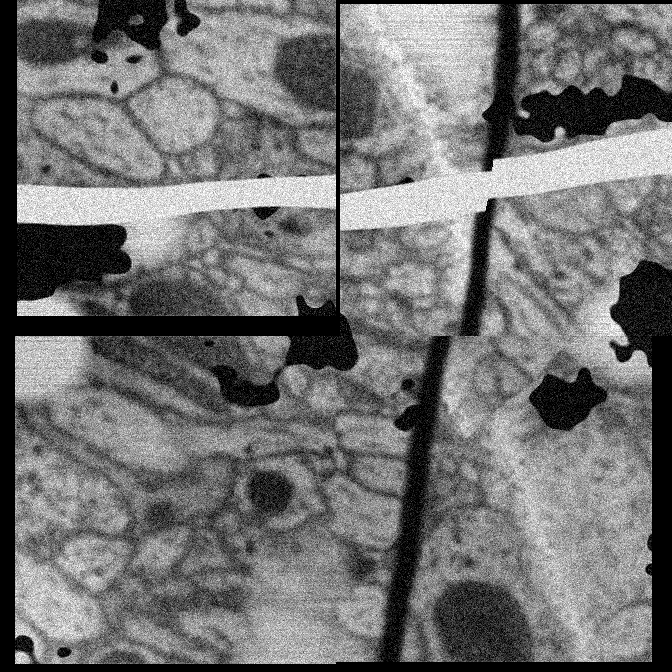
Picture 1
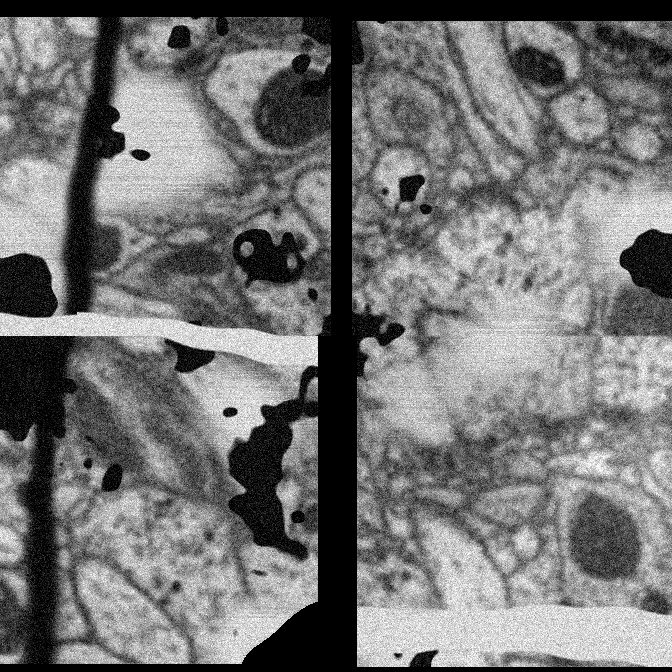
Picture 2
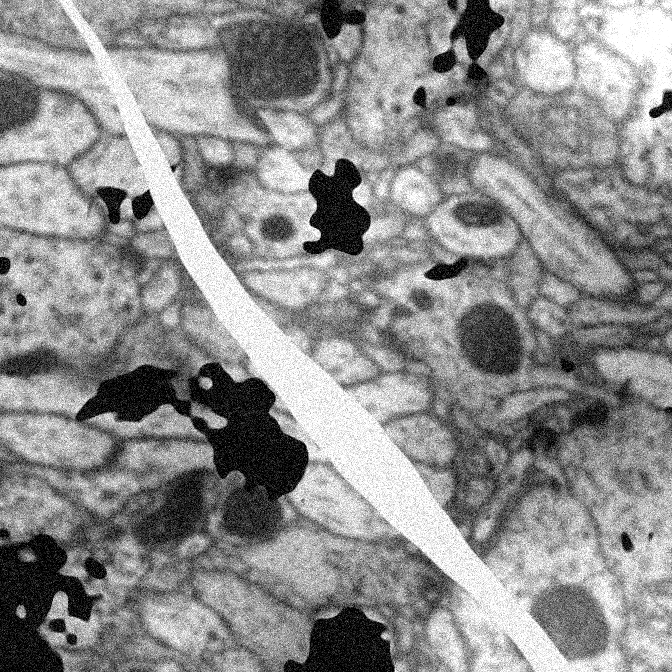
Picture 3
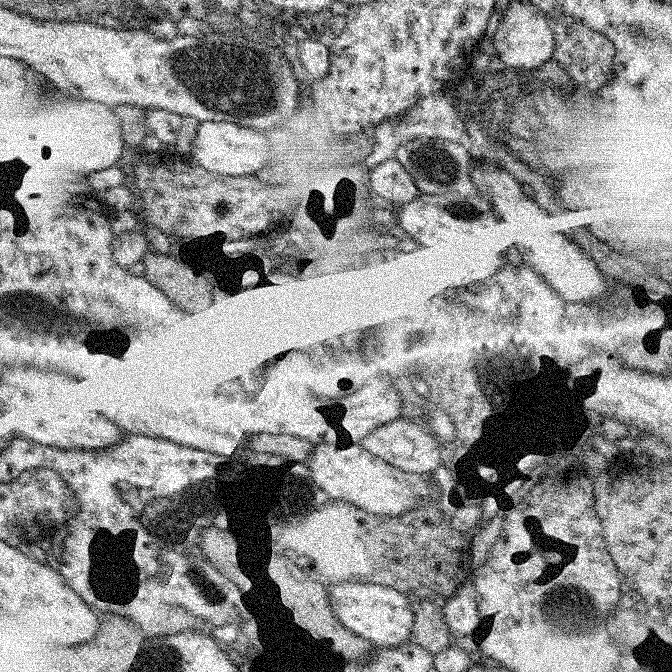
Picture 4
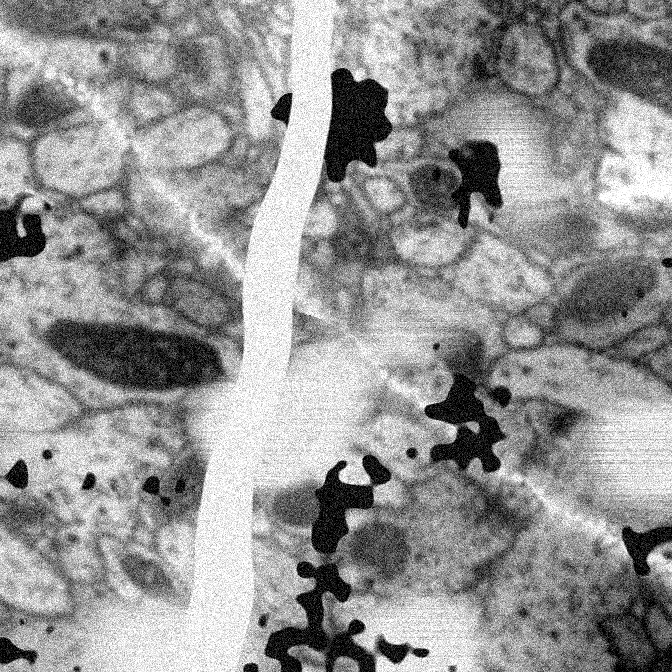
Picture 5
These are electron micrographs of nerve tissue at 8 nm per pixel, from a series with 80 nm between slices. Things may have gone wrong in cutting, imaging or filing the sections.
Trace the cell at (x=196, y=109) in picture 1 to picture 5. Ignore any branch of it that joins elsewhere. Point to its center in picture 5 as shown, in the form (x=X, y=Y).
(x=80, y=162)

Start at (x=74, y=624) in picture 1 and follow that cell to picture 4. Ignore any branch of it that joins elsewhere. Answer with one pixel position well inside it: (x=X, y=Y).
(x=38, y=598)

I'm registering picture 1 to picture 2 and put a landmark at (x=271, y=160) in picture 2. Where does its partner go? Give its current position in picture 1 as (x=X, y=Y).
(x=123, y=636)

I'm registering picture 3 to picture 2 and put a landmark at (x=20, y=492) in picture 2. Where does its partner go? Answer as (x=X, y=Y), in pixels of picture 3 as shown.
(x=293, y=226)

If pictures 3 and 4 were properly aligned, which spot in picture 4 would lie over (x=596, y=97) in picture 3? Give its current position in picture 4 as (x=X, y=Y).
(x=578, y=71)

